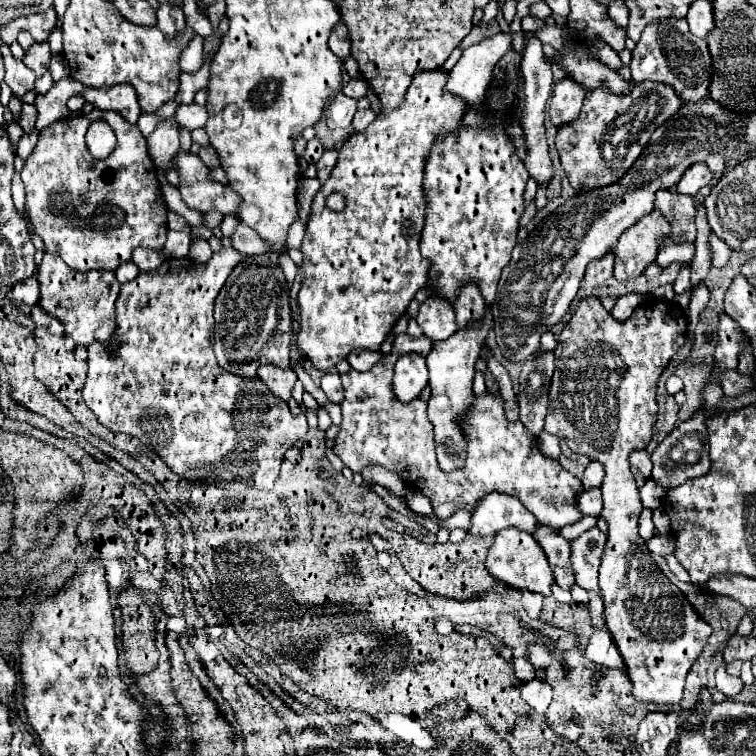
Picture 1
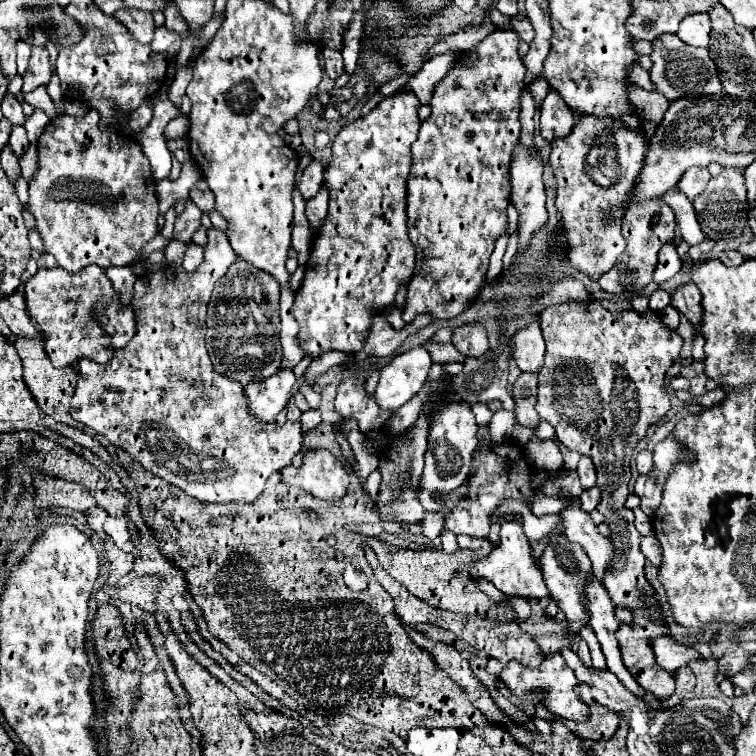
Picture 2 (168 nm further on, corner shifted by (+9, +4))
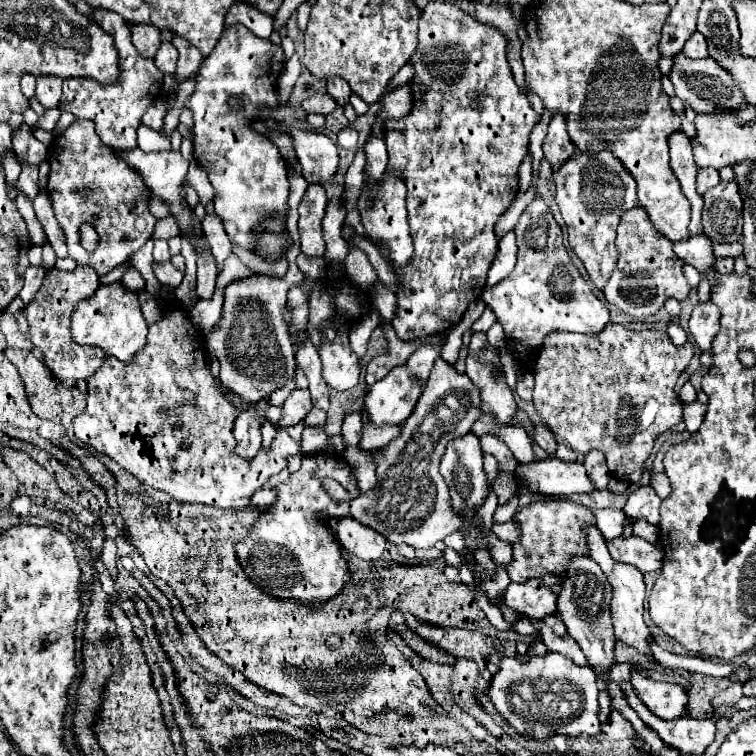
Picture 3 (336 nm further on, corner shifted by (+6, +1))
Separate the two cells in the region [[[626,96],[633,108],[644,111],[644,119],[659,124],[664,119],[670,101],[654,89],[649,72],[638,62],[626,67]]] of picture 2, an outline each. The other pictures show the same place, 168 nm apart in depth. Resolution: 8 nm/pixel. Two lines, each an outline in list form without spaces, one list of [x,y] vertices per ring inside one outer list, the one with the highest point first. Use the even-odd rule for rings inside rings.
[[[638,62],[633,63],[630,67],[626,67],[626,73],[628,76],[628,81],[635,83],[642,88],[646,88],[649,91],[654,89],[649,72],[647,72],[647,70]]]
[[[631,81],[626,82],[626,96],[632,102],[633,108],[644,111],[644,119],[652,120],[656,124],[664,119],[670,104],[670,101],[655,89],[649,91]]]

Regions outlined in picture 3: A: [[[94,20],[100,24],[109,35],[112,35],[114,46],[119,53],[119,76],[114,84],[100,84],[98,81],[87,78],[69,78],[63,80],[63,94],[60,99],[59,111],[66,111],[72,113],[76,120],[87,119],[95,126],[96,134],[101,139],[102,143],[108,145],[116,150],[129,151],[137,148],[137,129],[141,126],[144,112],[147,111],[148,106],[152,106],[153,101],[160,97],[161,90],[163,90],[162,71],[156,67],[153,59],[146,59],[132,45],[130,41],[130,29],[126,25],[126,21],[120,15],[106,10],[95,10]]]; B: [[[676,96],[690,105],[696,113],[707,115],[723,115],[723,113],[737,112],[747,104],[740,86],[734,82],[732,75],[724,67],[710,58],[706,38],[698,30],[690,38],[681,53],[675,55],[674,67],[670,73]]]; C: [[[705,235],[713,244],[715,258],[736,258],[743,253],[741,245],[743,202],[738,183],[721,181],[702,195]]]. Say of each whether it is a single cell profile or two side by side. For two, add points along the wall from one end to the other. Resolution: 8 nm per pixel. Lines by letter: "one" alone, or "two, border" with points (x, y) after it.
A: one
B: two, border (681, 51), (690, 58), (709, 57)
C: two, border (740, 242), (726, 243), (713, 244)

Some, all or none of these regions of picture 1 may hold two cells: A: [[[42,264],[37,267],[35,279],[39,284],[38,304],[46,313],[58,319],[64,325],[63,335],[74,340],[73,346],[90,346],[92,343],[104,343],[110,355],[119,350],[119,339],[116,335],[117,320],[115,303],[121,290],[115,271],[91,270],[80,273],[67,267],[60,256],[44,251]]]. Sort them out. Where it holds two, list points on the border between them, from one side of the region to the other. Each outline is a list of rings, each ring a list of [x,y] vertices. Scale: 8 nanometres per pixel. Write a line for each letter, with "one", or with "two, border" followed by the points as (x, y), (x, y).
A: one

